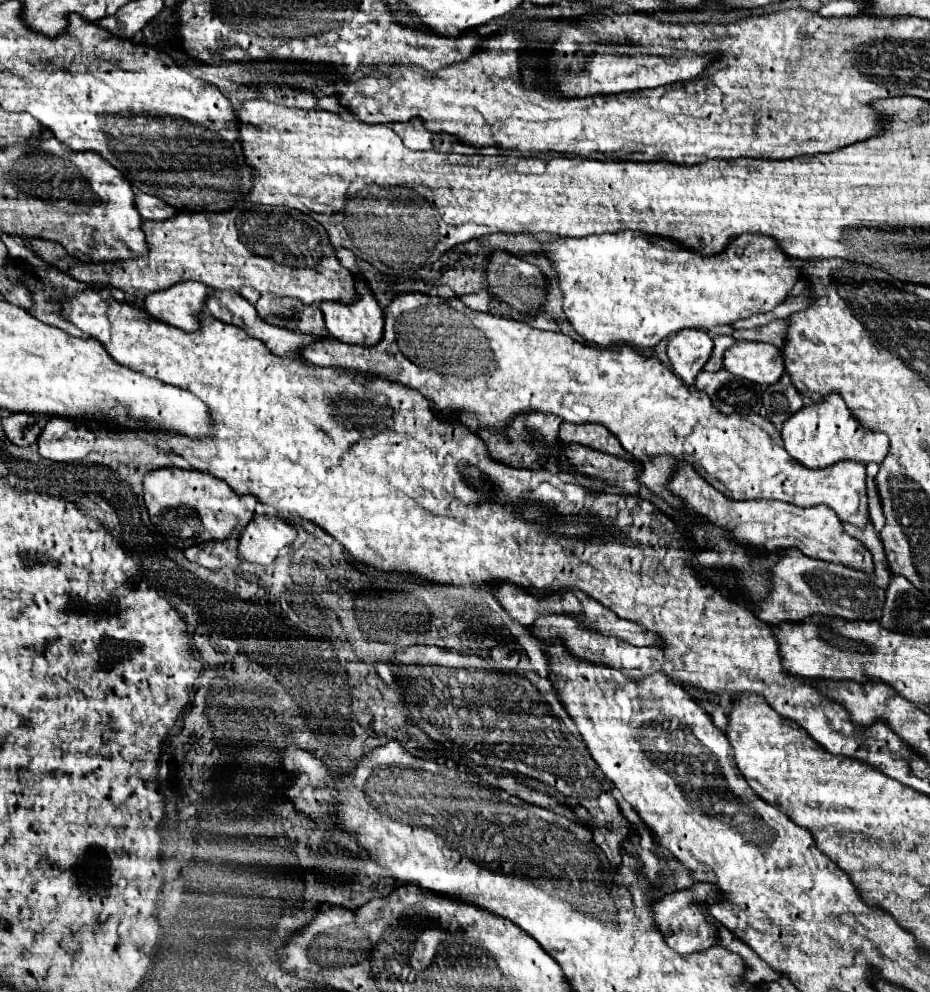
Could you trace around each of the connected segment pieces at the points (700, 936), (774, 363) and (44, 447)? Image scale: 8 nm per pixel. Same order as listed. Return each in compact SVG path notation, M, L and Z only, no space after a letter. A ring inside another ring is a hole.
M687 889L675 891L664 895L652 905L655 921L665 935L665 941L671 945L671 949L675 949L676 953L683 956L703 951L716 944L718 940L716 927L714 926L713 929L713 924L706 912L701 911L695 903L689 905L687 897L689 897ZM715 934L717 937L714 936Z
M737 341L725 351L723 365L735 377L743 377L759 385L777 383L785 371L781 349L771 343L755 341Z
M49 417L39 439L39 455L51 461L79 461L95 445L95 433L87 425L63 421L61 417Z

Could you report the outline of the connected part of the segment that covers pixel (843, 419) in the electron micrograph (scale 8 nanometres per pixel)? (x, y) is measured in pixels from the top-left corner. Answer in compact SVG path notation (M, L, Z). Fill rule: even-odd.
M829 395L827 399L823 399L821 403L811 403L805 405L801 411L797 411L795 415L791 415L781 429L781 437L784 447L789 455L795 455L795 443L803 443L801 455L797 453L797 461L805 467L825 467L825 465L833 465L835 461L859 461L859 463L881 463L887 453L889 453L889 437L883 433L873 433L867 431L863 427L859 427L859 423L855 421L855 417L849 413L849 409L845 409L845 403L839 395ZM825 437L833 437L833 443L829 443L829 447L825 447Z

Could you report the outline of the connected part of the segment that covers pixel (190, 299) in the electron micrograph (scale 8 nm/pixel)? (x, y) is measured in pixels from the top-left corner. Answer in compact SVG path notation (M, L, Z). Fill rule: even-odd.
M187 281L187 285L175 285L175 289L167 289L165 293L151 293L145 301L145 311L165 325L191 333L201 329L199 313L205 307L207 293L205 285Z

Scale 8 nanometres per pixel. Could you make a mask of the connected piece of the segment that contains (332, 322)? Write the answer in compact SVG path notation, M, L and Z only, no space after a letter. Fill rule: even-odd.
M357 277L359 301L355 305L339 305L323 301L319 307L325 315L327 331L333 339L361 347L375 347L383 339L383 309L371 295L367 283Z

